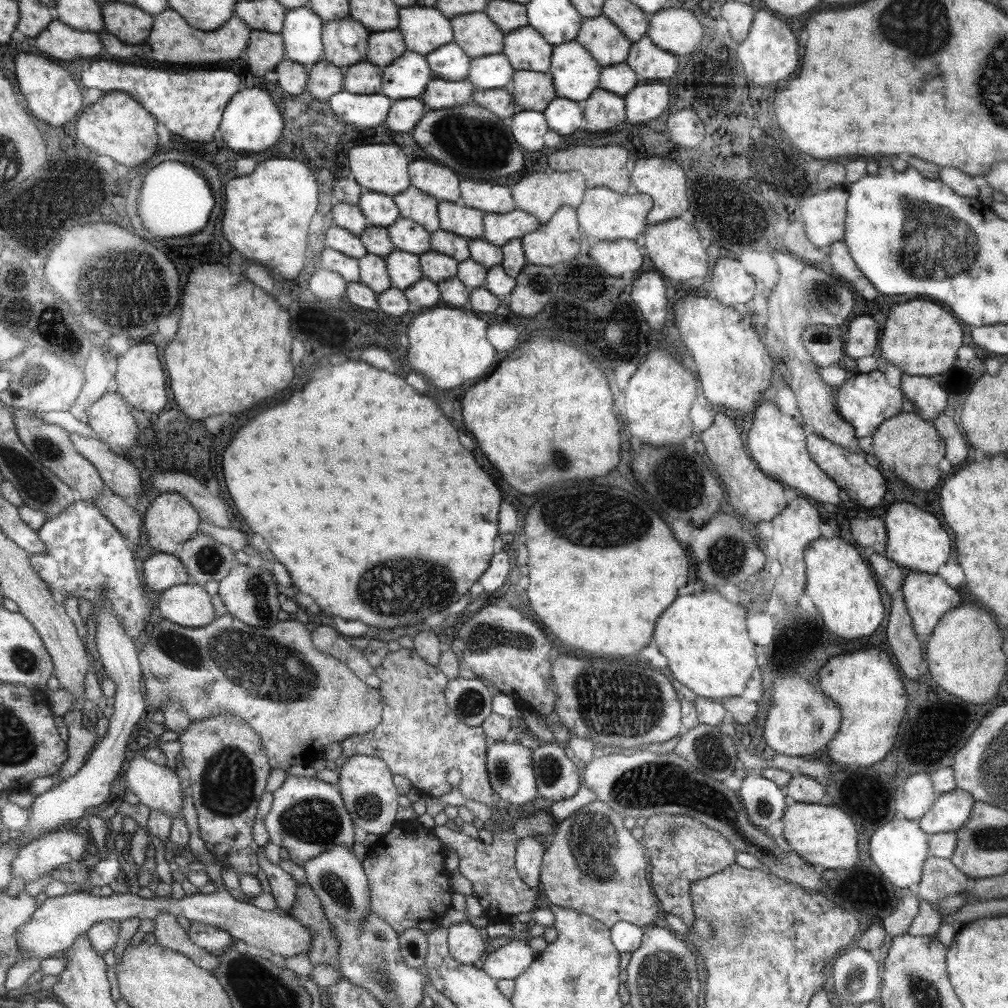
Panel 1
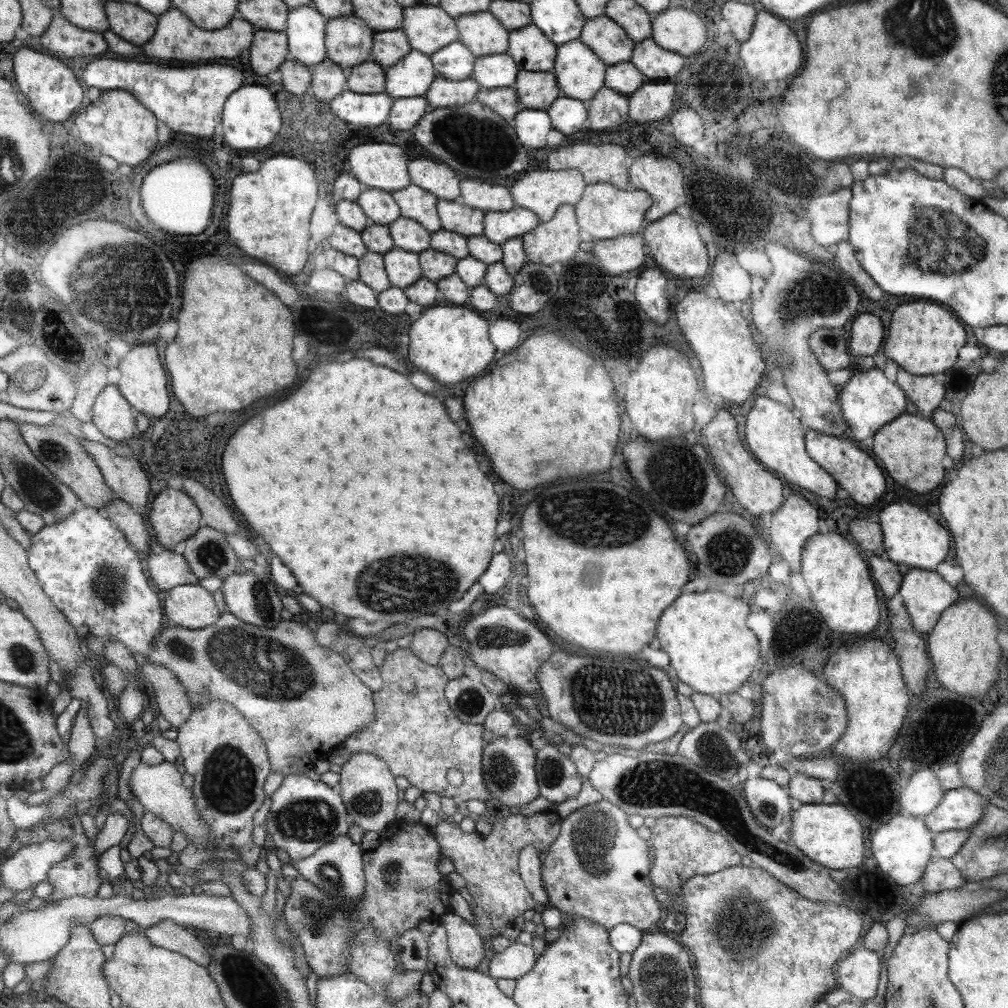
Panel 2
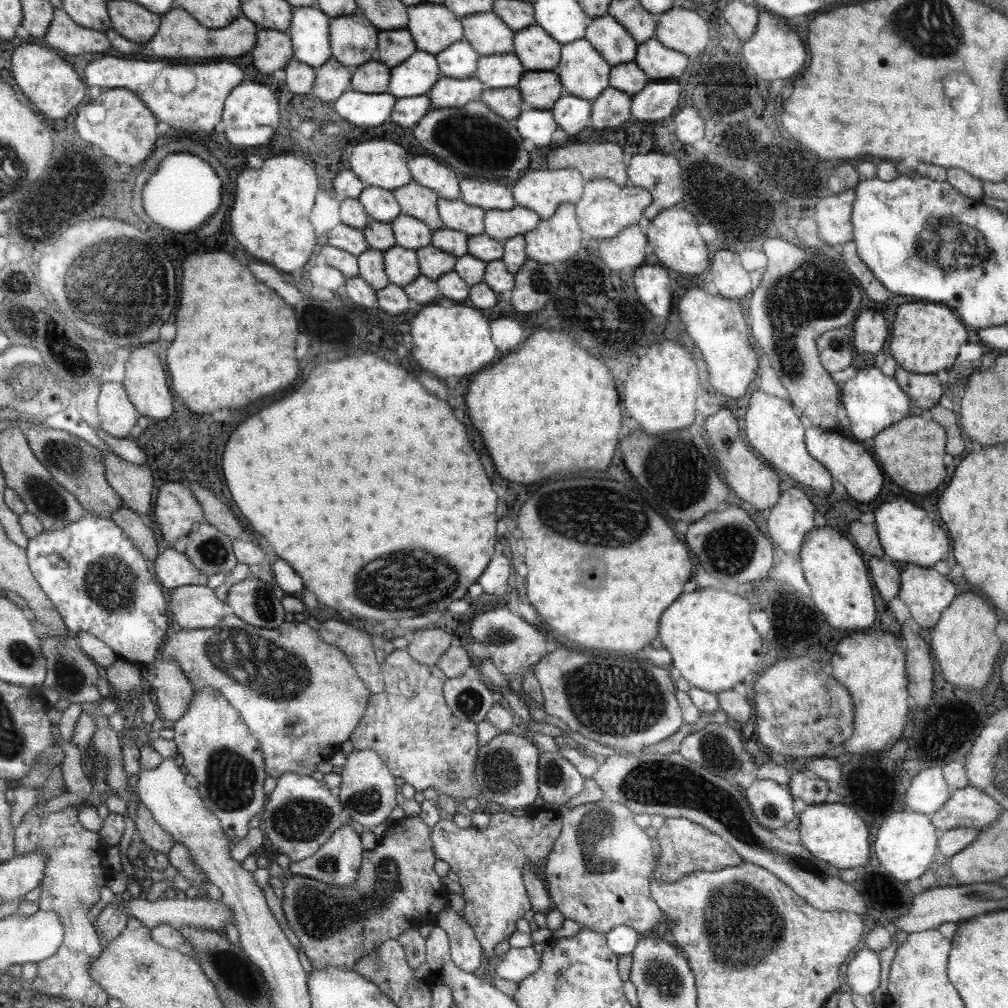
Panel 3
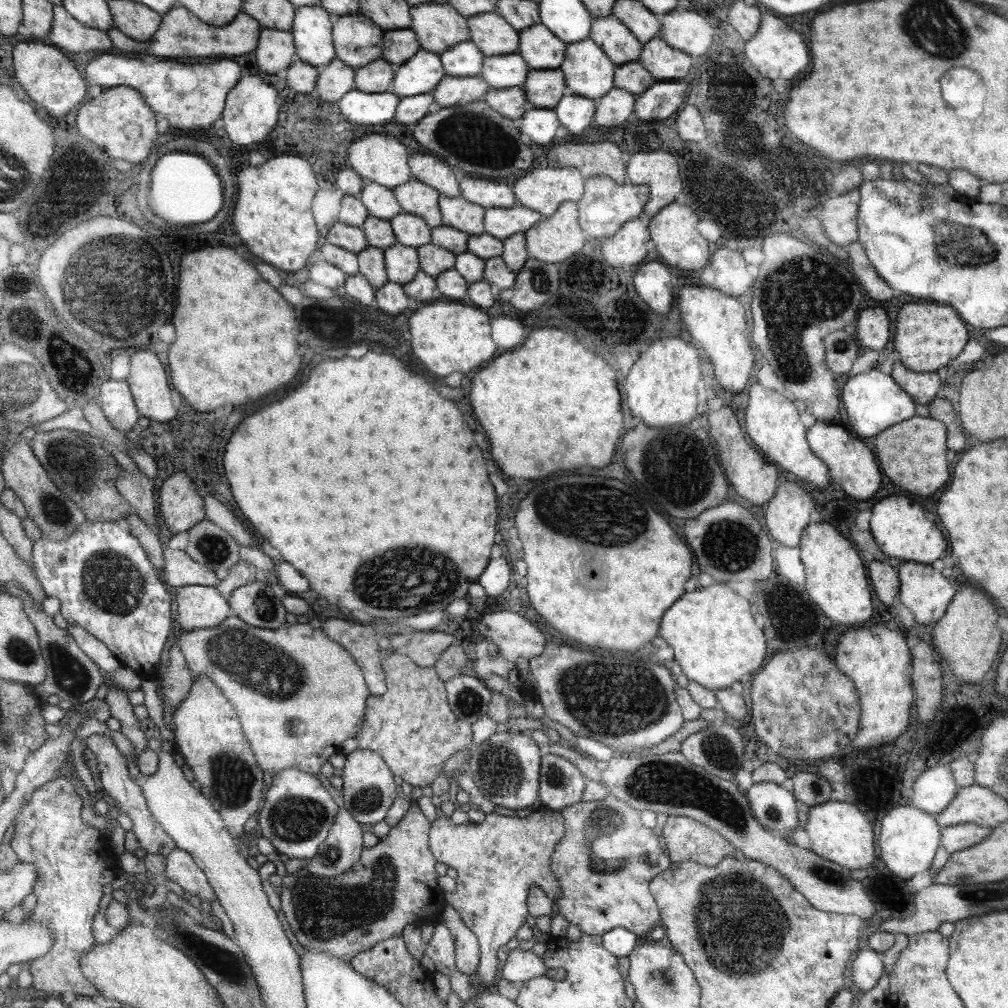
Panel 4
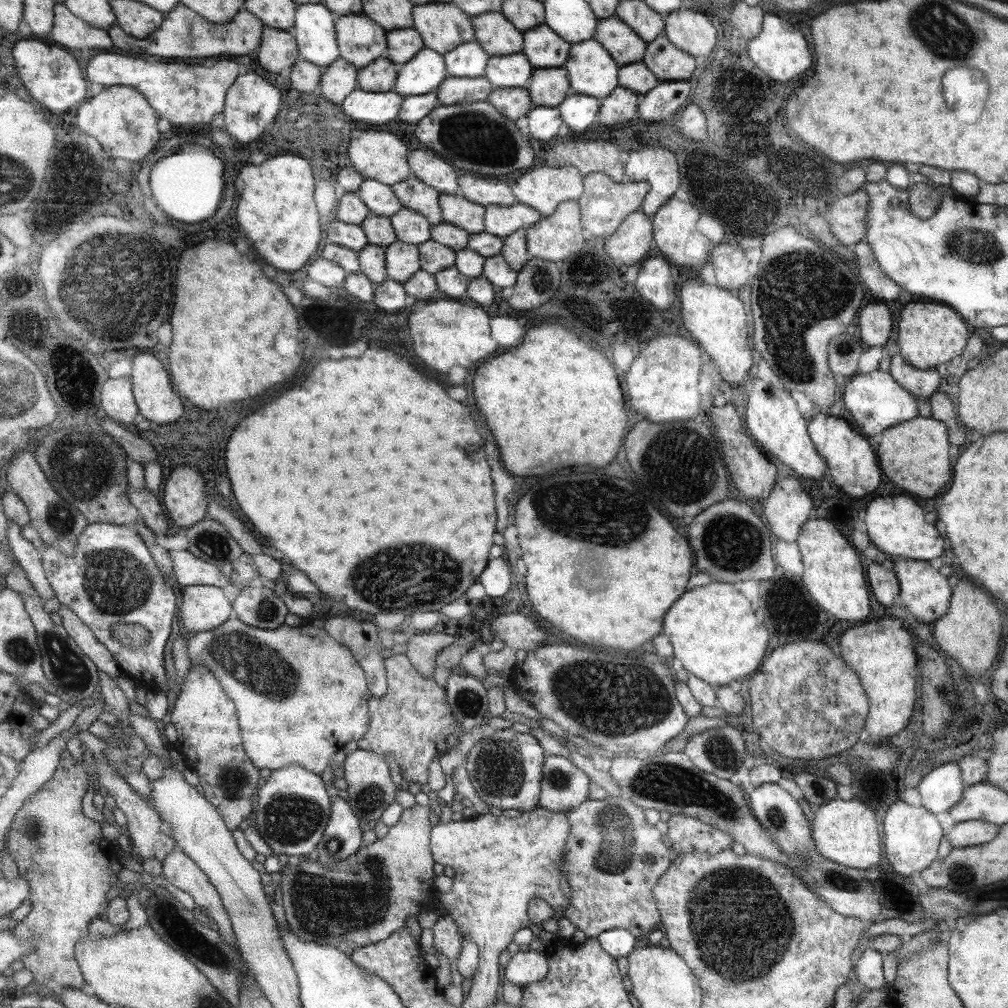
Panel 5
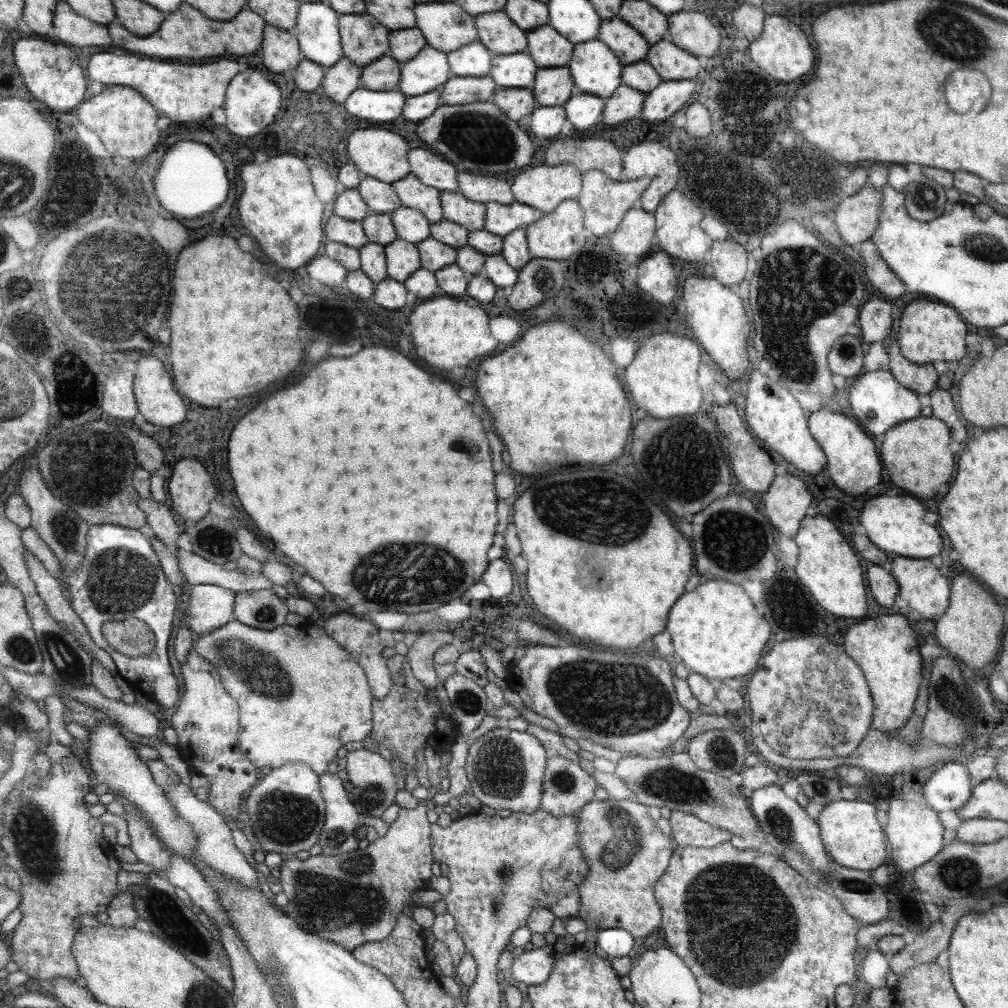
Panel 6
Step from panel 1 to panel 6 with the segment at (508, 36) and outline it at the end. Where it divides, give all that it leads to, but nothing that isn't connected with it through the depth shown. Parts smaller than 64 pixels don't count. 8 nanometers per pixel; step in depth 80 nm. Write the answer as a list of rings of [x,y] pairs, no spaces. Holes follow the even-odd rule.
[[[548,24],[526,31],[527,52],[538,68],[567,66],[573,58],[574,43]]]

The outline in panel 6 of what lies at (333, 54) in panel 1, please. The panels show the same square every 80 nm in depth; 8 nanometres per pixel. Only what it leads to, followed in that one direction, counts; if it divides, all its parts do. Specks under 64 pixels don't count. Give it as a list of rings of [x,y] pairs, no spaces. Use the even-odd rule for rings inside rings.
[[[366,12],[339,17],[339,32],[345,57],[364,67],[390,50],[389,29]]]

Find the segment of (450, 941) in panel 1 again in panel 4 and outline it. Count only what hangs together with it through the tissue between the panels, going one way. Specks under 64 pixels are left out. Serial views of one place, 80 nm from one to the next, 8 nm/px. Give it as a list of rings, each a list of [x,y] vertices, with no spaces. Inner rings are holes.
[[[445,906],[437,916],[439,923],[445,923],[453,935],[456,969],[465,975],[475,973],[479,954],[476,937],[464,926],[451,906]]]

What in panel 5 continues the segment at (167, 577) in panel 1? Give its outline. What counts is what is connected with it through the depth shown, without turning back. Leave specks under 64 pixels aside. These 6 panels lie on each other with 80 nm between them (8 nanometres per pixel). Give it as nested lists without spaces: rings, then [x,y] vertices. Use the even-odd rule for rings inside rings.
[[[171,550],[170,553],[174,560],[175,577],[182,588],[197,585],[225,588],[231,587],[234,582],[231,576],[221,572],[219,566],[200,559],[190,550]]]

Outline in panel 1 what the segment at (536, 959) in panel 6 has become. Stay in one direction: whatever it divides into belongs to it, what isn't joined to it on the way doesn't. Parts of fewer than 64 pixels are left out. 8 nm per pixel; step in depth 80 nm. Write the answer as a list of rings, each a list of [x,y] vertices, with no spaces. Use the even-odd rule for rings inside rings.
[[[519,938],[482,957],[478,967],[492,979],[514,980],[534,962],[535,954]]]

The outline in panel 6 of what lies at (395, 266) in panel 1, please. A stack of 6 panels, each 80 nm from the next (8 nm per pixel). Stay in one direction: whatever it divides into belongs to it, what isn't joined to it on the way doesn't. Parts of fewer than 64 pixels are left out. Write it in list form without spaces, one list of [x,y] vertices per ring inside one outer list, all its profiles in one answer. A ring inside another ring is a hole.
[[[401,239],[384,244],[384,255],[388,278],[399,282],[407,280],[407,277],[419,269],[421,264],[415,245]]]

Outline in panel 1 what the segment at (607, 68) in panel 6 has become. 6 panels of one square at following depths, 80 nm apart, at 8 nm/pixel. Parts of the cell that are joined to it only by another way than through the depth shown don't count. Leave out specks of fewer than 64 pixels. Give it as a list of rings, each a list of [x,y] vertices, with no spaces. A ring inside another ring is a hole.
[[[569,41],[553,46],[548,73],[552,76],[556,96],[576,103],[590,98],[592,91],[599,87],[601,65],[577,41]]]

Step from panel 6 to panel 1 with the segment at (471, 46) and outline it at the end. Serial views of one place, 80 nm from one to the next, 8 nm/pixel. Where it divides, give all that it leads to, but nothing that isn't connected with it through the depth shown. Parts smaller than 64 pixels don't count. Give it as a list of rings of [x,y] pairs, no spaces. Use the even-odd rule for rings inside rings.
[[[444,44],[426,55],[434,78],[446,81],[465,80],[470,70],[471,58],[458,44]]]

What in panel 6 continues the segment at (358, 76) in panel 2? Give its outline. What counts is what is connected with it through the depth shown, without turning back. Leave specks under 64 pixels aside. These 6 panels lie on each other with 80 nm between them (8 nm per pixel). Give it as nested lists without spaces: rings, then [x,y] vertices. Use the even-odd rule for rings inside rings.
[[[385,54],[364,66],[362,72],[363,88],[372,91],[390,91],[399,84],[399,64],[394,57]]]

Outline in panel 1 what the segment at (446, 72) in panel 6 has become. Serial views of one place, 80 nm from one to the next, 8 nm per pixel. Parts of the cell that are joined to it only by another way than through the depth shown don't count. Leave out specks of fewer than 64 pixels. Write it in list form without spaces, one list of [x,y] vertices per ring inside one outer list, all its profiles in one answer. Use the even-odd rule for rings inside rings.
[[[407,50],[393,63],[383,67],[381,94],[393,100],[419,98],[426,90],[433,72],[421,53]]]

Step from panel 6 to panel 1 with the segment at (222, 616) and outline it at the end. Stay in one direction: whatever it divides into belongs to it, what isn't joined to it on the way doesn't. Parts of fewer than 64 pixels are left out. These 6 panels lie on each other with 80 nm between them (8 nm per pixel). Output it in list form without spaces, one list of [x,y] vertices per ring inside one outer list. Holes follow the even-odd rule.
[[[179,584],[165,590],[157,600],[164,619],[186,628],[204,628],[218,617],[213,596],[202,584]]]

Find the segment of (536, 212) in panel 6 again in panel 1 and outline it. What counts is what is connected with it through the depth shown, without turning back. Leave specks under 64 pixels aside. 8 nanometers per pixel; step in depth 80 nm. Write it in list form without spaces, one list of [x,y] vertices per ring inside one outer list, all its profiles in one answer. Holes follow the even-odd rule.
[[[517,207],[506,213],[486,213],[482,217],[485,232],[483,238],[491,244],[501,246],[533,232],[540,224],[531,213],[520,211]]]

